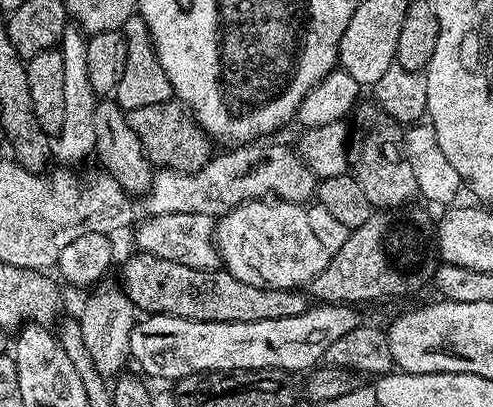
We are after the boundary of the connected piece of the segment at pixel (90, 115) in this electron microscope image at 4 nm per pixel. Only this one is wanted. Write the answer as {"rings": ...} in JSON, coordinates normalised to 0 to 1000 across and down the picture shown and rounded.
{"rings":[[[134,64],[120,108],[120,123],[128,140],[128,317],[112,337],[112,391],[124,405],[148,405],[140,400],[164,400],[172,388],[193,373],[193,258],[201,251],[201,236],[185,219],[185,199],[176,192],[176,96],[154,64]]]}

